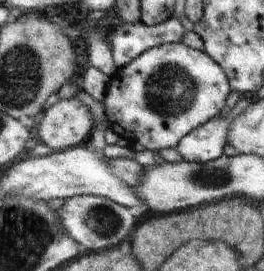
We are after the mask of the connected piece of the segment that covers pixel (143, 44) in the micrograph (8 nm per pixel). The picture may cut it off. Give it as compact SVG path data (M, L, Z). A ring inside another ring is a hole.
M174 16L156 25L124 22L112 34L112 49L120 69L143 51L165 43L180 43L185 28Z

